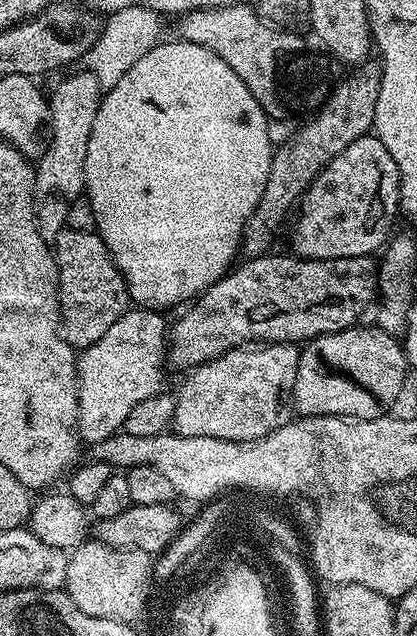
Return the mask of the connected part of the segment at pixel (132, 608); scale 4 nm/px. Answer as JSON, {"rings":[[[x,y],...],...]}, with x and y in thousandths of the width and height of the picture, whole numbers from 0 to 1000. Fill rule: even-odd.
{"rings":[[[216,846],[165,869],[153,928],[201,965],[261,975],[317,975],[336,965],[353,920],[365,914],[365,874],[331,862],[271,862]]]}

